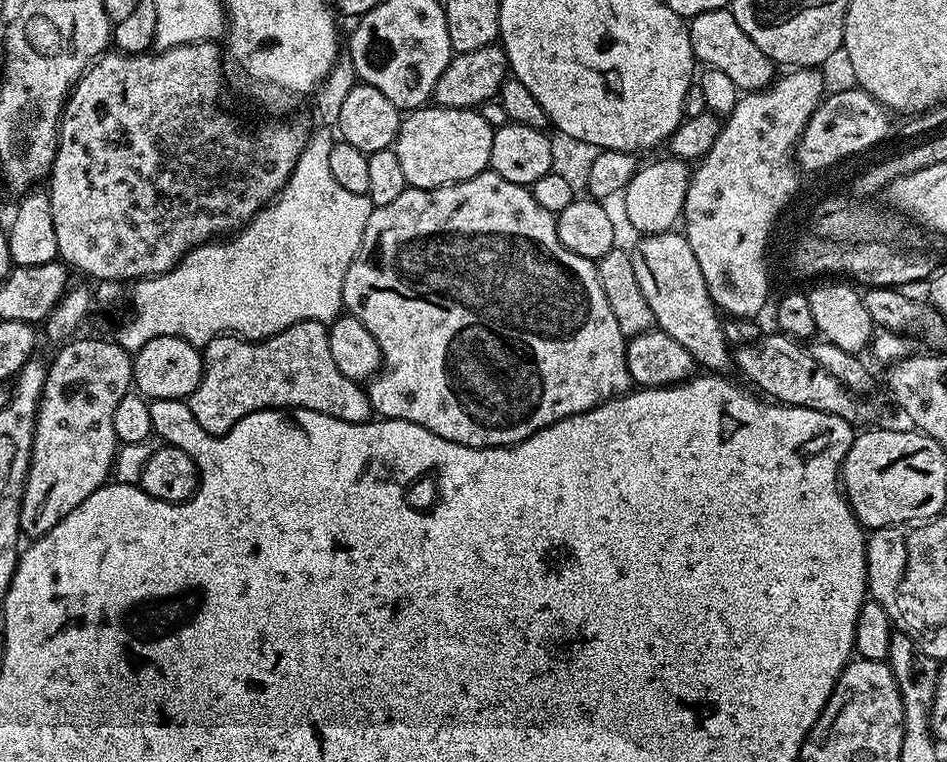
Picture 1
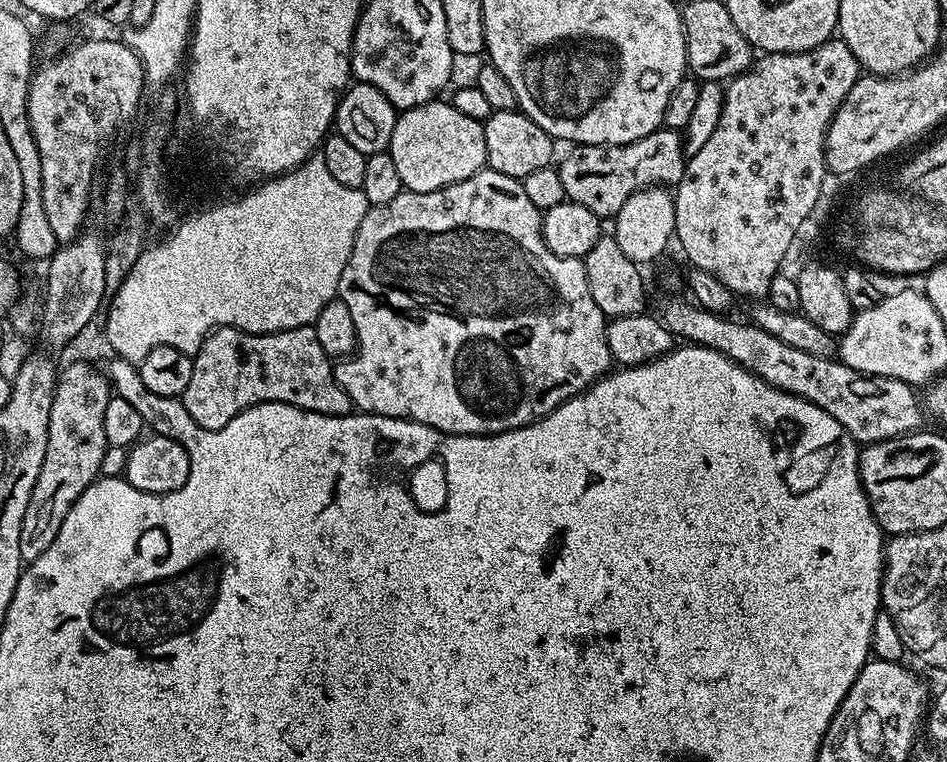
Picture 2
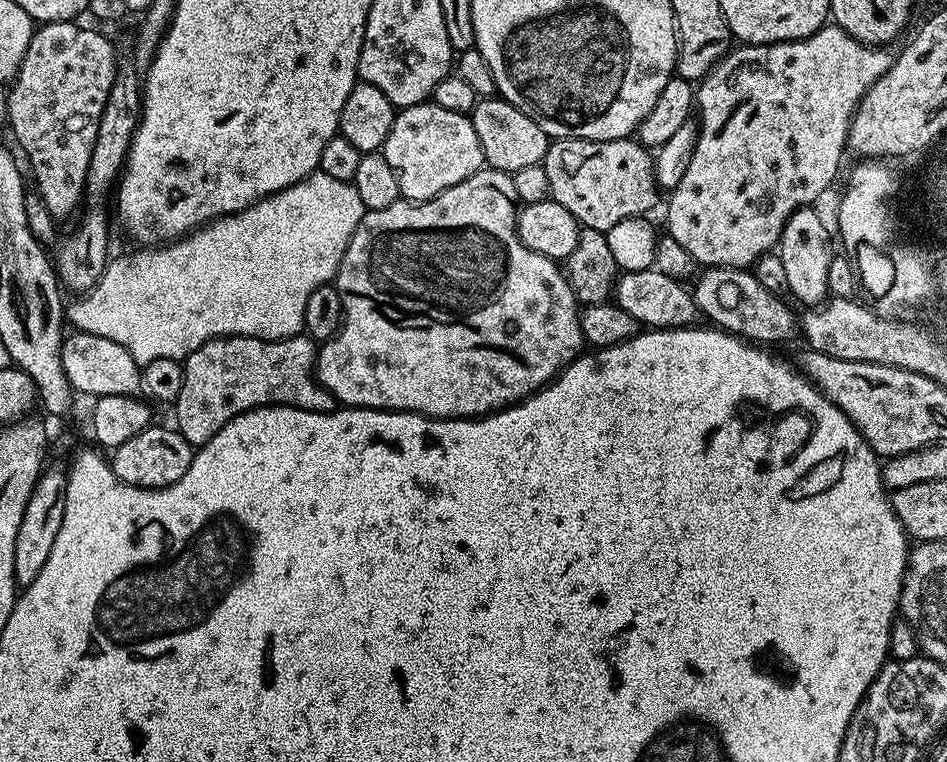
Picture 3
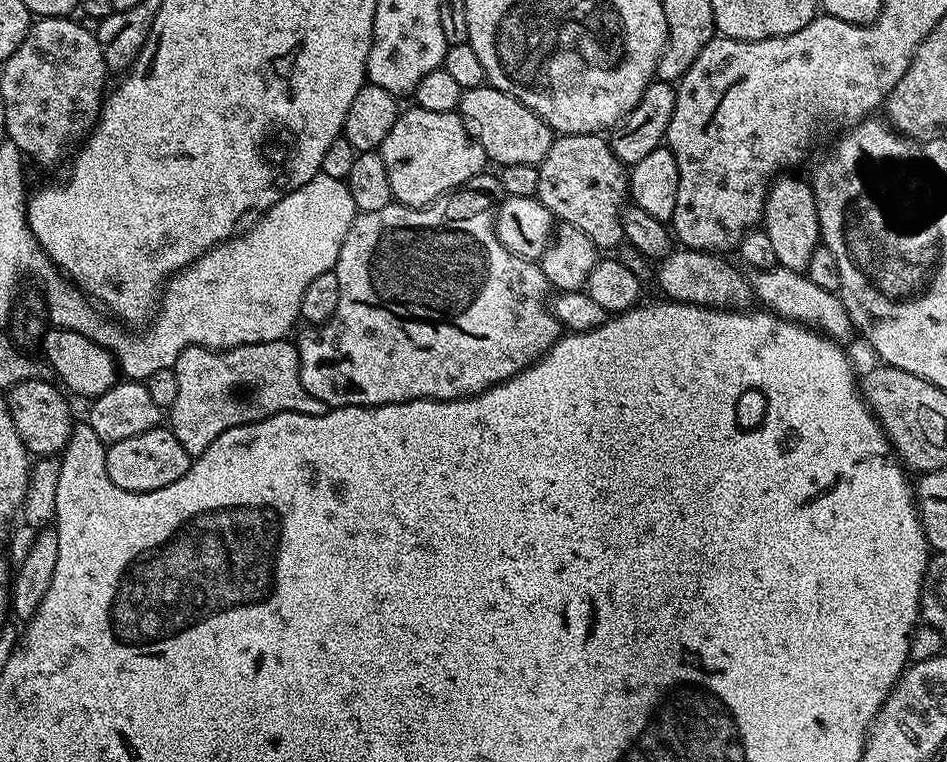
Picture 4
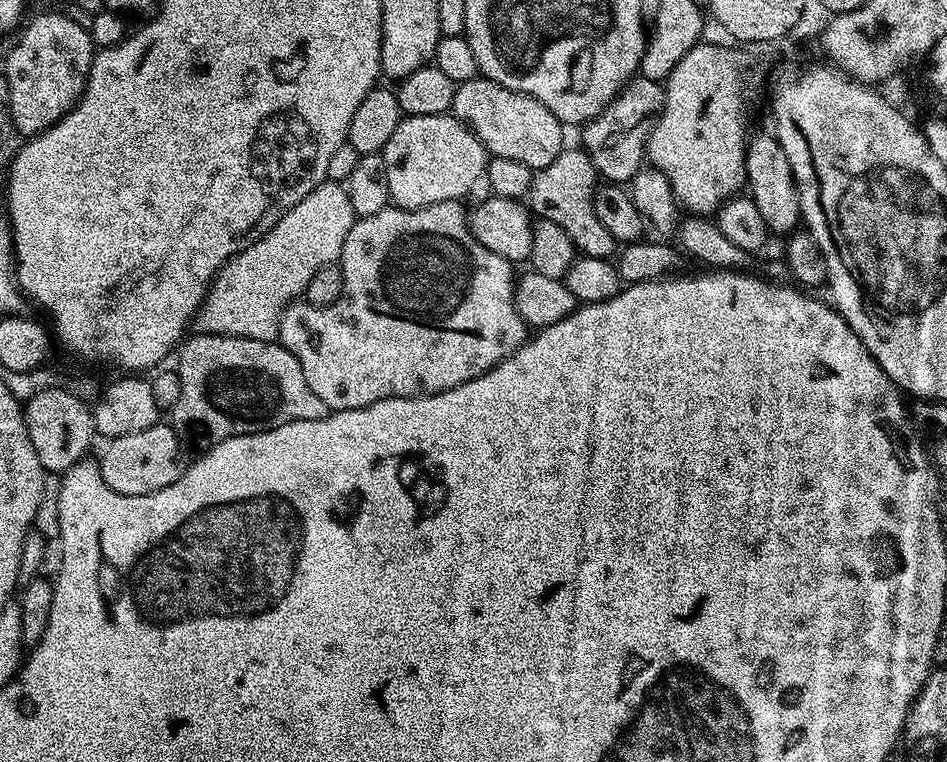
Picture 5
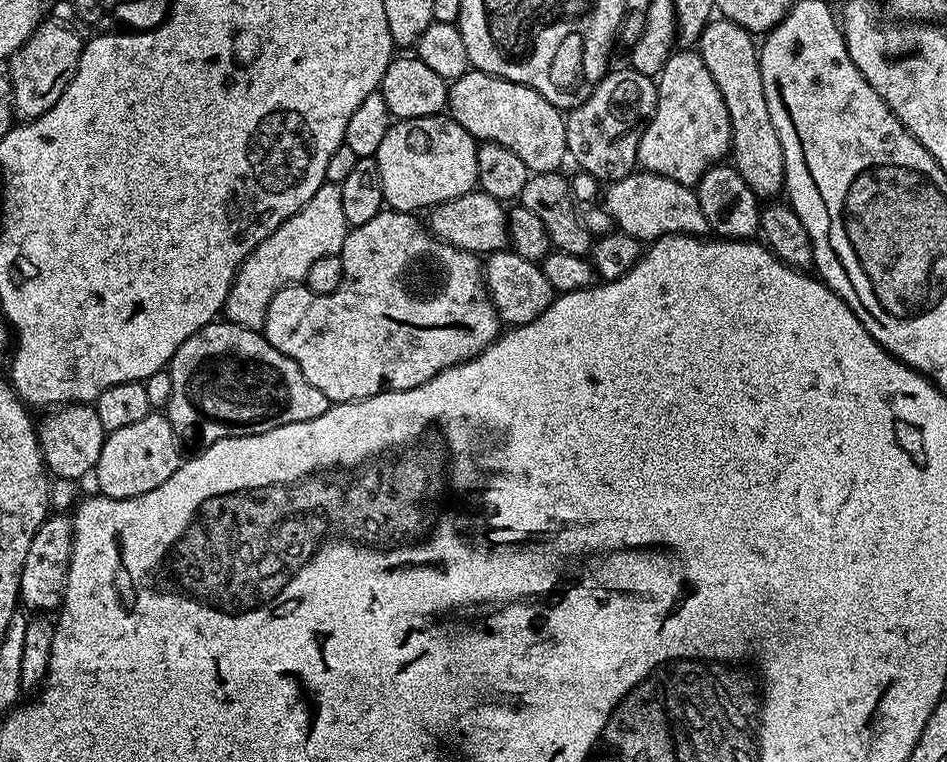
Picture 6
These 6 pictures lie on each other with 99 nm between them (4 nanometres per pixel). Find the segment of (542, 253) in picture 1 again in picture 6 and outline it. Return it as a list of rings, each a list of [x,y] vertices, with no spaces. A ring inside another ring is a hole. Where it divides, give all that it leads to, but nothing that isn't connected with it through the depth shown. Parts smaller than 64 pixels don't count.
[[[382,210],[374,214],[370,222],[362,222],[362,226],[349,231],[339,255],[342,262],[342,282],[338,290],[319,296],[306,286],[291,284],[289,288],[278,290],[278,294],[274,294],[274,298],[270,300],[262,334],[268,339],[270,346],[274,346],[274,350],[286,354],[286,358],[294,358],[294,362],[298,362],[298,370],[306,374],[306,382],[310,382],[310,386],[318,386],[318,390],[322,390],[322,394],[326,394],[326,398],[332,404],[349,404],[352,400],[365,400],[371,396],[377,396],[380,392],[401,392],[410,390],[414,386],[422,386],[430,382],[430,378],[434,378],[439,372],[464,364],[478,354],[482,354],[496,341],[496,337],[501,335],[502,321],[492,305],[488,288],[484,284],[481,257],[475,252],[467,252],[442,242],[416,219],[417,217],[410,212]]]

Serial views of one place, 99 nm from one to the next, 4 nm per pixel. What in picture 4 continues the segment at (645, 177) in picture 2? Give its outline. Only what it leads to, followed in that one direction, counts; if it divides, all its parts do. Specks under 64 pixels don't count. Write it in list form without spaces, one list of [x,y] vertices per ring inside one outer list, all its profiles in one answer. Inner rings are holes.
[[[586,132],[557,135],[553,139],[546,158],[538,165],[540,177],[536,187],[536,196],[552,211],[557,221],[578,226],[578,230],[582,230],[582,234],[591,238],[600,250],[612,248],[622,240],[622,205],[629,191],[625,165],[620,157],[612,153],[611,143],[607,139],[603,140],[602,137],[603,135],[600,134]]]

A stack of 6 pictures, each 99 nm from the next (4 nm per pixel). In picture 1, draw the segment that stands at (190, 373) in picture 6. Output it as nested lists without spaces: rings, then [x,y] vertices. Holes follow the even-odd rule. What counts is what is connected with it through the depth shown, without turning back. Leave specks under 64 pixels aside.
[[[303,320],[277,336],[255,342],[235,334],[216,336],[203,345],[202,355],[204,376],[186,402],[198,426],[215,436],[229,432],[246,414],[267,408],[305,408],[351,424],[373,419],[367,391],[338,370],[330,358],[327,327],[313,320]]]

